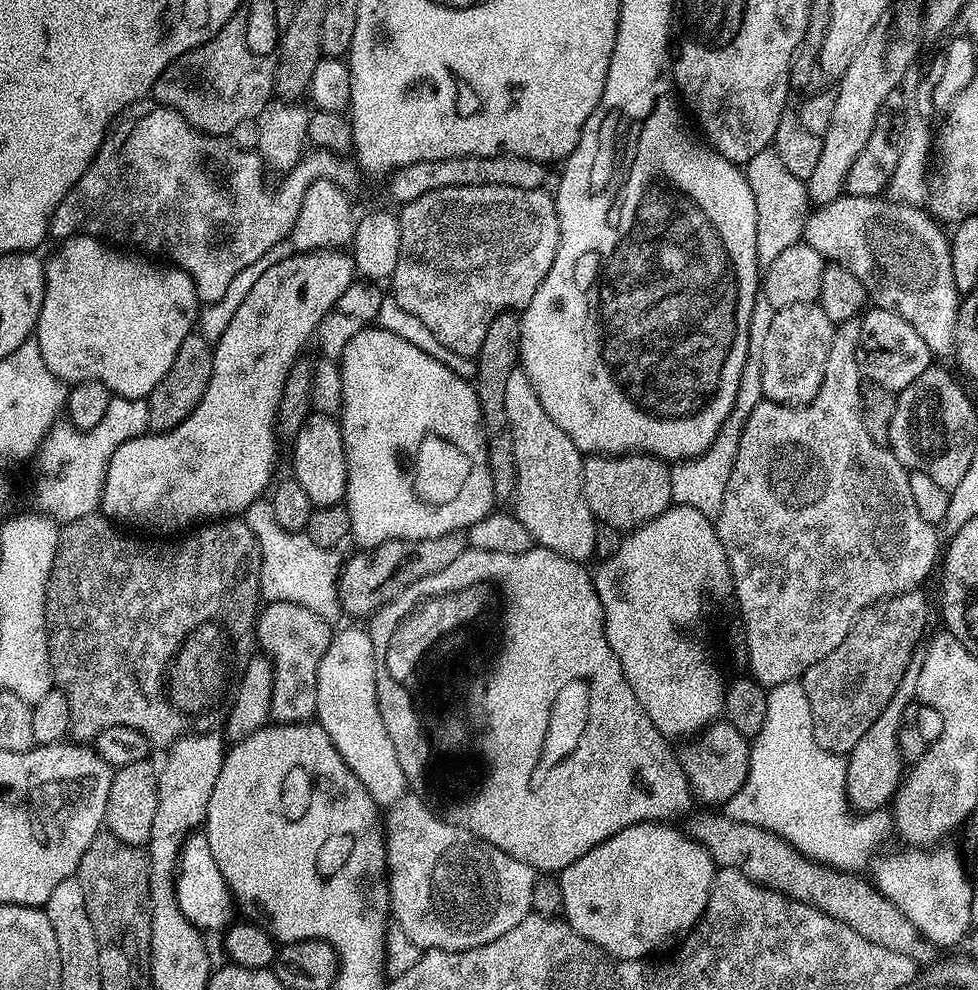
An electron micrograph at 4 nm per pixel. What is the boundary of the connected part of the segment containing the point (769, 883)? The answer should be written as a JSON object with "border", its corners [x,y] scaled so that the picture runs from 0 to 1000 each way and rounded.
{"border":[[[712,818],[702,825],[701,839],[723,859],[736,877],[755,879],[755,883],[763,883],[763,887],[773,893],[799,901],[809,909],[832,915],[849,923],[849,927],[865,931],[865,935],[877,939],[881,947],[898,952],[898,956],[906,956],[906,960],[926,964],[938,975],[952,976],[958,973],[957,955],[952,954],[941,942],[939,935],[935,935],[935,931],[930,931],[930,927],[926,927],[926,923],[922,923],[922,919],[918,919],[887,888],[881,889],[880,884],[860,881],[858,877],[821,865],[813,855],[786,836],[748,828],[732,818],[716,819],[720,820]]]}

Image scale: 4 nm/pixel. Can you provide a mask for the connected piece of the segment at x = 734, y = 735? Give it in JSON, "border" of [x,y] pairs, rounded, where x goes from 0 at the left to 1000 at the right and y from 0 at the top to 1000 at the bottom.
{"border":[[[733,729],[720,736],[715,743],[704,746],[699,761],[693,767],[701,782],[703,792],[708,795],[709,805],[720,814],[739,814],[759,794],[767,778],[766,744],[755,741],[751,733],[743,729]]]}

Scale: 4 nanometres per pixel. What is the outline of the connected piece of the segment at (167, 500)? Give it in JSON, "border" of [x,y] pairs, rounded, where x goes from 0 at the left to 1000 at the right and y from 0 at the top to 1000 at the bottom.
{"border":[[[351,254],[298,257],[291,263],[276,268],[255,289],[254,296],[238,313],[225,344],[220,344],[217,358],[219,374],[215,378],[215,390],[211,390],[211,398],[207,398],[207,406],[202,406],[197,416],[179,432],[138,440],[117,455],[102,500],[101,516],[105,520],[123,531],[136,529],[139,533],[148,533],[151,539],[180,539],[206,527],[244,522],[275,496],[278,480],[282,477],[282,419],[292,382],[304,364],[308,363],[310,356],[307,355],[318,341],[319,334],[332,326],[335,316],[345,310],[351,295],[362,284],[361,264],[352,263],[348,255]]]}

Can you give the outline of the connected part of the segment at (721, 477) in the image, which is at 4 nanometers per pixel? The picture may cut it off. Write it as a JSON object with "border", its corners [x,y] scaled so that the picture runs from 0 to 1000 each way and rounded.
{"border":[[[780,301],[771,305],[771,317],[767,317],[767,345],[765,346],[765,361],[763,370],[759,374],[759,386],[755,386],[755,398],[738,434],[726,446],[726,451],[717,461],[710,461],[706,465],[688,468],[685,473],[685,499],[688,509],[710,511],[717,519],[722,519],[729,527],[738,519],[738,503],[742,499],[742,491],[746,487],[746,475],[751,475],[751,463],[755,459],[755,446],[759,442],[759,434],[763,422],[781,403],[779,394],[779,345],[783,345],[783,336],[787,333],[787,325],[791,325],[793,311]]]}

